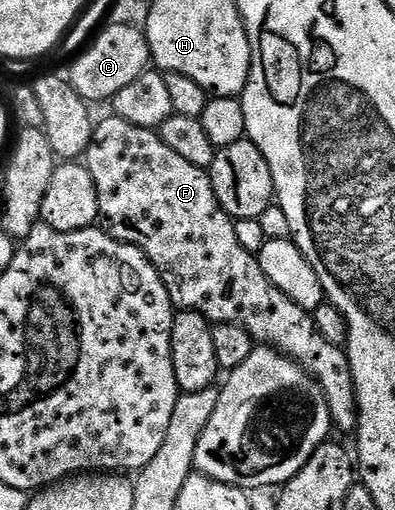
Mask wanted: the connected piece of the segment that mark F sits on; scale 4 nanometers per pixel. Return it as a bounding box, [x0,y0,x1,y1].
[83,115,357,434]

